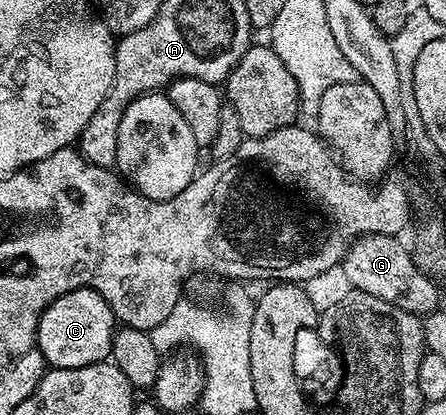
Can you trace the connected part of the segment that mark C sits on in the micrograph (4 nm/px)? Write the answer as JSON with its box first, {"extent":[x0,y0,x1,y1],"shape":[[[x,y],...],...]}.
{"extent":[37,287,117,369],"shape":[[[78,287],[57,297],[41,313],[37,341],[44,364],[54,369],[77,369],[104,362],[111,354],[111,342],[117,330],[115,308],[110,307],[93,289]]]}

